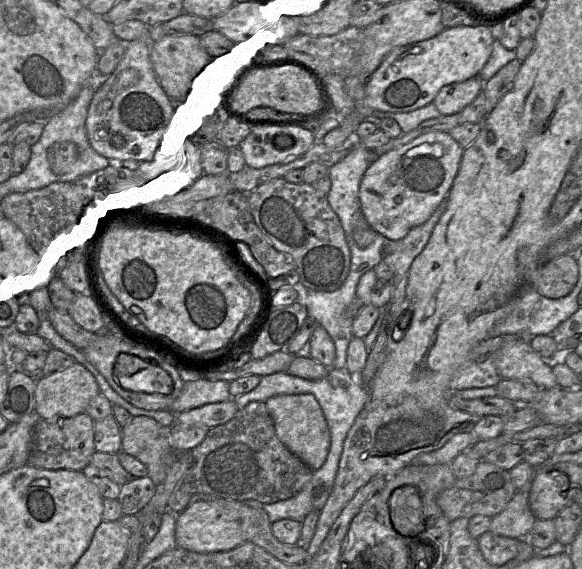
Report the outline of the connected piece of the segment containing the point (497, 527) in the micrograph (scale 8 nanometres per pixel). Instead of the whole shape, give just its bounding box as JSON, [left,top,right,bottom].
[489,490,537,539]

